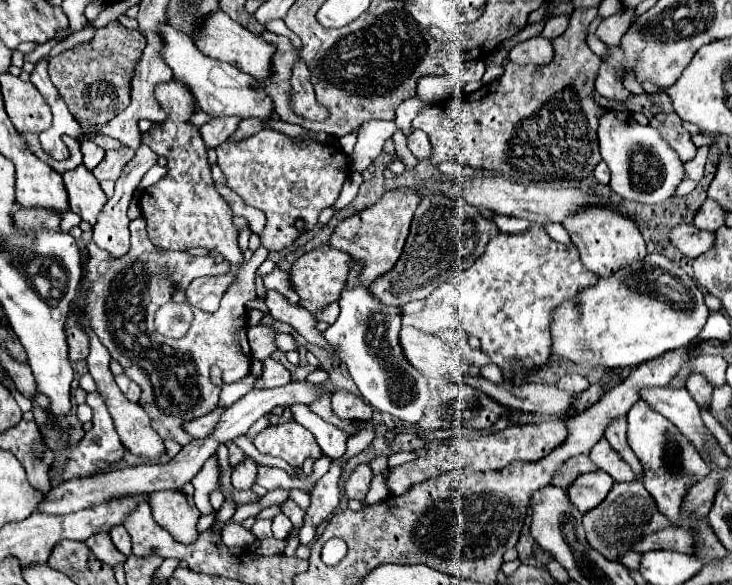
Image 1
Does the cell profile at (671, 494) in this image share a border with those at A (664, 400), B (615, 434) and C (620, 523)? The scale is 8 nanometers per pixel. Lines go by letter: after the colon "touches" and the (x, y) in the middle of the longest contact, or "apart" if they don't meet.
A: touches (675, 426)
B: touches (633, 450)
C: touches (655, 503)

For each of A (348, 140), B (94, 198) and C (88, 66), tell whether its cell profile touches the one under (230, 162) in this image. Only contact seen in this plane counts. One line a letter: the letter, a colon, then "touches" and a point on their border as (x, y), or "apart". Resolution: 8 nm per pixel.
A: touches (341, 149)
B: apart
C: apart

